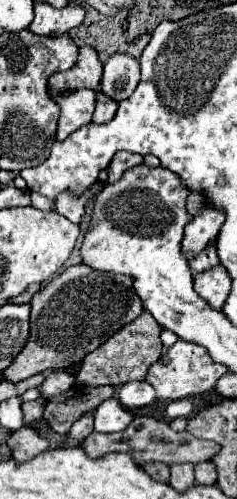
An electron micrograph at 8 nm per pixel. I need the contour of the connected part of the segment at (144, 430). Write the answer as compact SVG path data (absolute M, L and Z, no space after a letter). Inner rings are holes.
M151 416L135 418L125 430L115 432L115 434L93 432L93 434L89 434L89 438L85 438L81 442L81 446L85 448L85 452L91 458L101 458L107 452L127 452L135 458L135 462L139 466L143 466L145 462L151 462L151 460L159 460L159 462L165 462L165 464L175 464L175 462L197 464L197 462L213 458L213 454L217 454L221 450L221 446L217 442L199 440L189 432L175 432L175 430L171 430L169 424L165 424L161 420L155 420Z

